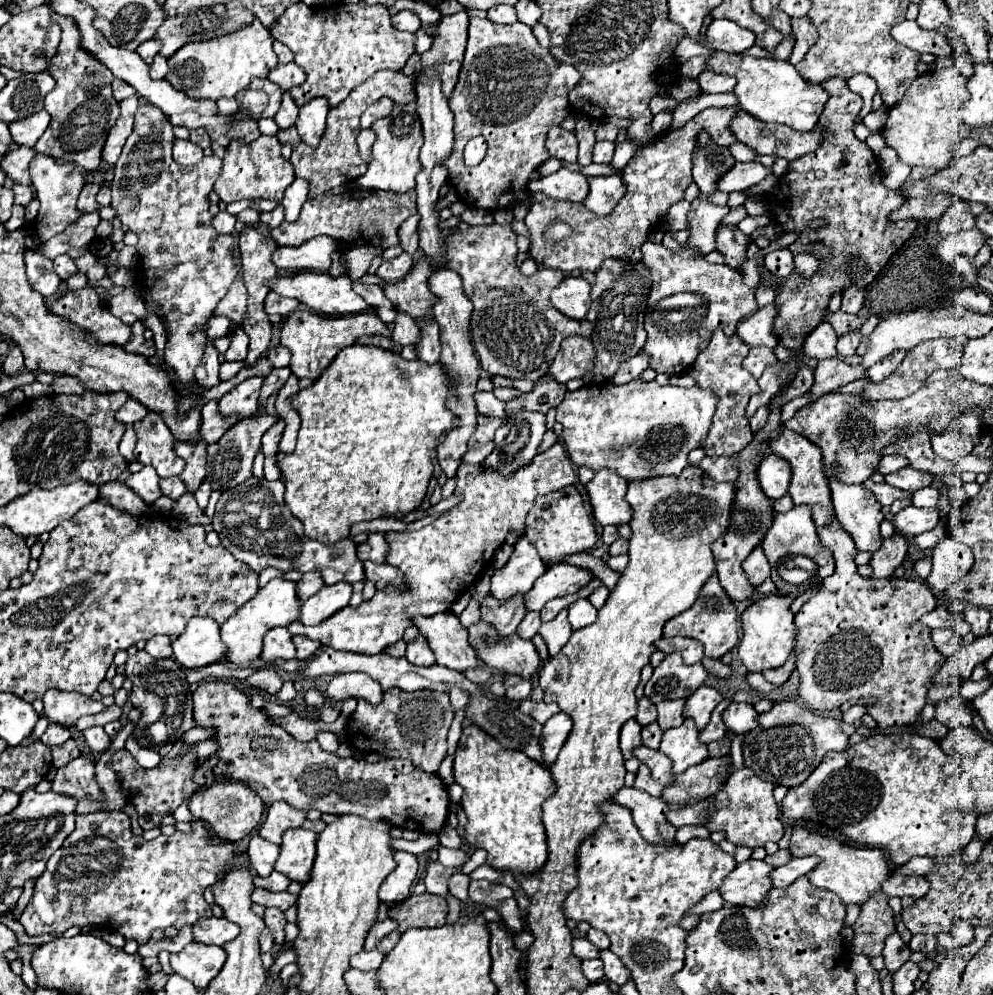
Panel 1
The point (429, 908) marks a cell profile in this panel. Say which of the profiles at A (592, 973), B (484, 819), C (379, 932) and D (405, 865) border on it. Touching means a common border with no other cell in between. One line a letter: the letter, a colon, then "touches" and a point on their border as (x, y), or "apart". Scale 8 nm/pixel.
A: apart
B: apart
C: touches (390, 931)
D: touches (401, 901)

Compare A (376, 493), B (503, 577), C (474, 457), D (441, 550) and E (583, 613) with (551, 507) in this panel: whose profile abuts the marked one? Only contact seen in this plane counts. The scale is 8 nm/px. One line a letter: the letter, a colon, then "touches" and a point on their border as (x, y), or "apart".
A: apart
B: touches (534, 546)
C: apart
D: touches (536, 500)
E: apart

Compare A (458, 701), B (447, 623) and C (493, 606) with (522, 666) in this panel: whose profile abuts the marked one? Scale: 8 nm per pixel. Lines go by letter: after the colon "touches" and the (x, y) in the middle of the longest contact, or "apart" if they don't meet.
A: apart
B: touches (472, 647)
C: touches (496, 629)

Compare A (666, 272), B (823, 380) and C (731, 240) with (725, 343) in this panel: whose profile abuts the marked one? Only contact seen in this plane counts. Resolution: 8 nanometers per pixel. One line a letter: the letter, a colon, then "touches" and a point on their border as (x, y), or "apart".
A: touches (707, 345)
B: apart
C: apart

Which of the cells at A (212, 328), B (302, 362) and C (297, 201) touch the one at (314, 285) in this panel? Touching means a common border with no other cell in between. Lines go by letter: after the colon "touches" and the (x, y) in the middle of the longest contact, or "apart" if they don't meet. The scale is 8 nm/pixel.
A: apart
B: touches (333, 316)
C: apart

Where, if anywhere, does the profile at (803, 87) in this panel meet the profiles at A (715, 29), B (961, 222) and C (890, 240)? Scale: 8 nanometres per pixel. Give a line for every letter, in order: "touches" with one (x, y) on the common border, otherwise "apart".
A: touches (729, 53)
B: apart
C: touches (825, 102)

